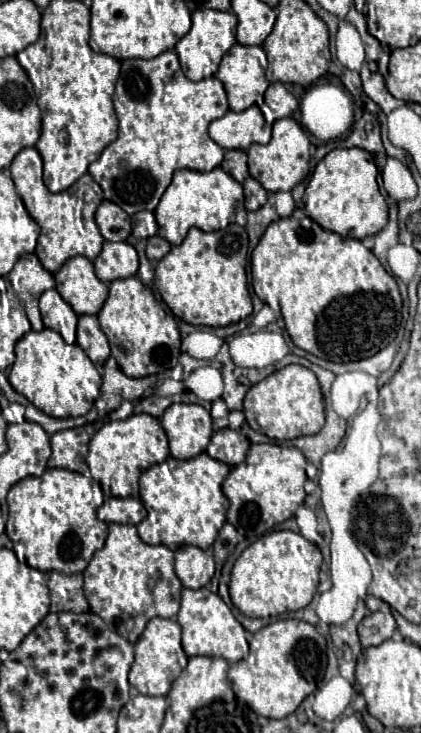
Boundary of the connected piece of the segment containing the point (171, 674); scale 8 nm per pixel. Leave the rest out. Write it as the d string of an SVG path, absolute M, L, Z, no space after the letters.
M155 617L147 623L145 631L135 643L135 661L129 671L131 685L143 695L167 695L173 681L179 677L188 662L188 656L181 644L182 630L175 619L161 619Z

